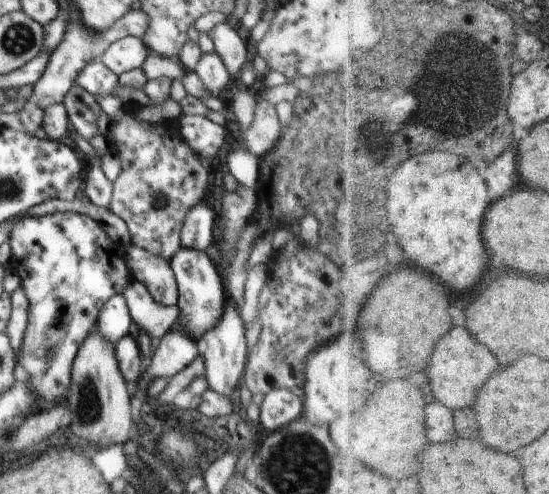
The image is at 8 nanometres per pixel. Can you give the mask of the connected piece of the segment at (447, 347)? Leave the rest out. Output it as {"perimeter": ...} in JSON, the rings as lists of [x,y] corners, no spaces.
{"perimeter":[[[455,327],[443,343],[439,343],[435,355],[431,357],[431,375],[432,389],[435,389],[435,395],[441,403],[449,405],[451,409],[465,409],[465,407],[475,407],[477,397],[481,389],[487,385],[491,375],[499,369],[499,359],[497,355],[485,345],[479,343],[467,327]]]}

